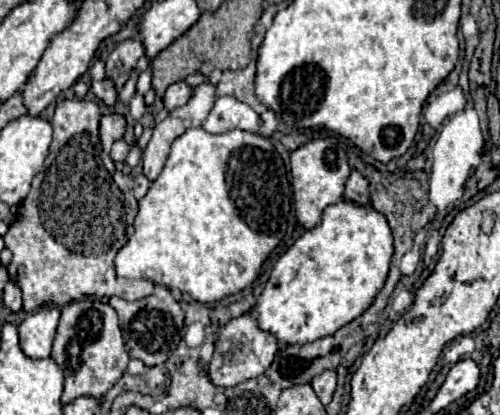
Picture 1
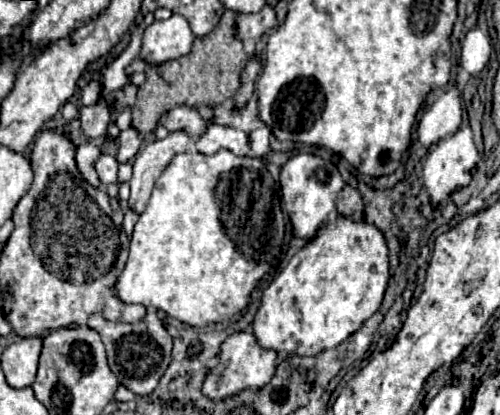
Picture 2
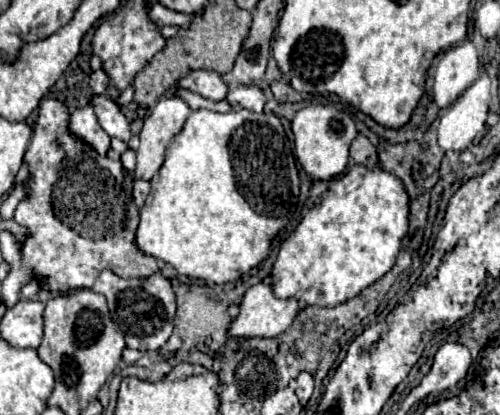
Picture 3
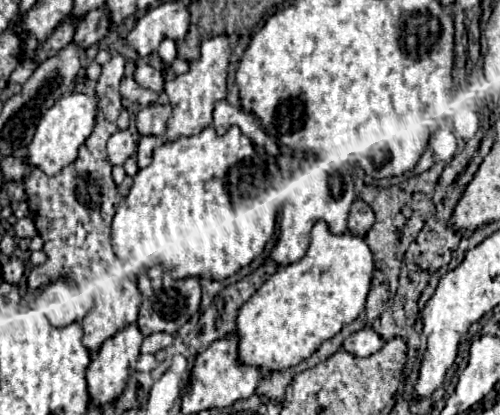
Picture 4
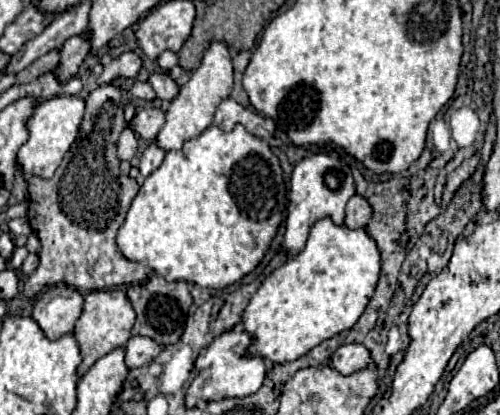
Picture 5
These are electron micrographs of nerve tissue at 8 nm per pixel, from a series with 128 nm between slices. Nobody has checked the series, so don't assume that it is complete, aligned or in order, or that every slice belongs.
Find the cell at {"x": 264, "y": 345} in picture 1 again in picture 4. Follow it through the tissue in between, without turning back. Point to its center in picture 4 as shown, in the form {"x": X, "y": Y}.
{"x": 219, "y": 379}

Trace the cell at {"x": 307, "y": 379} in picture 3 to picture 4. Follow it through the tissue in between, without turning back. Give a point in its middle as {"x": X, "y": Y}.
{"x": 365, "y": 343}

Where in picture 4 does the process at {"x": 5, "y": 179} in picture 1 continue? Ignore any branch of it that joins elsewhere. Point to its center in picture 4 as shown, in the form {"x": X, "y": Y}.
{"x": 66, "y": 126}

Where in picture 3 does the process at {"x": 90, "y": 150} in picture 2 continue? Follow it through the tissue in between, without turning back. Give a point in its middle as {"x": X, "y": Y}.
{"x": 84, "y": 125}

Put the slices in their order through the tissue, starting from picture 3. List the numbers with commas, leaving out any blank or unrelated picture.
3, 2, 1, 5, 4

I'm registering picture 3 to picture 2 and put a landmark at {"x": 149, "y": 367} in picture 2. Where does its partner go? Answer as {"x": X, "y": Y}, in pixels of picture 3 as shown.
{"x": 158, "y": 323}

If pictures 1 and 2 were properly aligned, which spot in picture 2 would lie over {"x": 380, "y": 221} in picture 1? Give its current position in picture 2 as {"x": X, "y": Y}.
{"x": 369, "y": 244}

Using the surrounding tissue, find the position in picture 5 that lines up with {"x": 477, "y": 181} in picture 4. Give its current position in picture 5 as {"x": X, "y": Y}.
{"x": 472, "y": 183}

